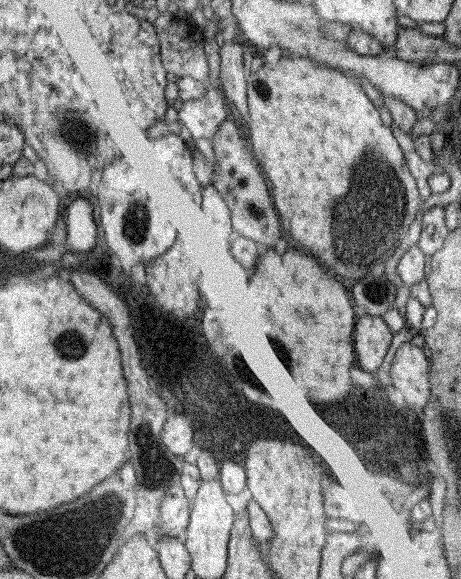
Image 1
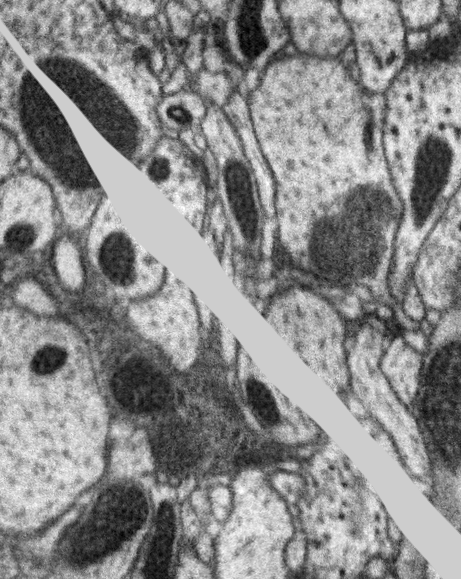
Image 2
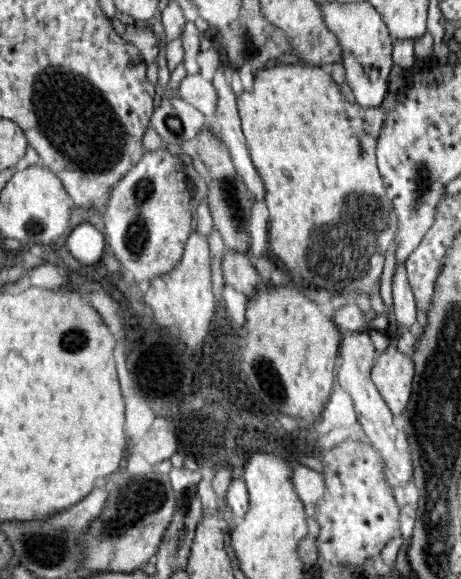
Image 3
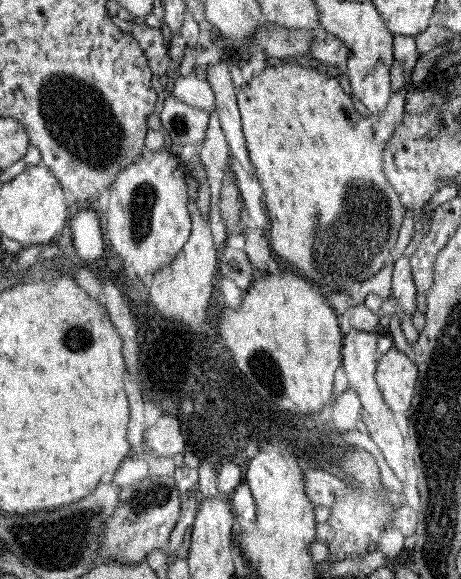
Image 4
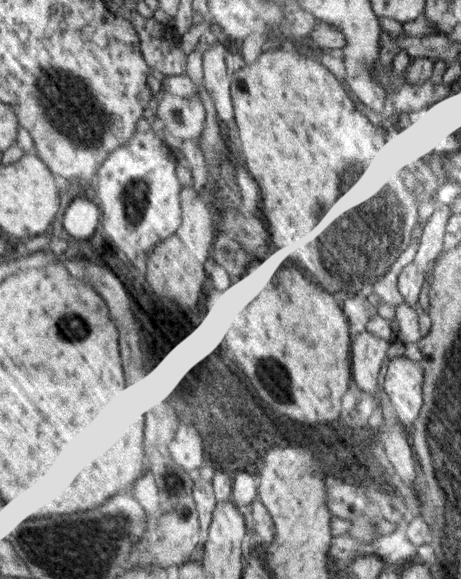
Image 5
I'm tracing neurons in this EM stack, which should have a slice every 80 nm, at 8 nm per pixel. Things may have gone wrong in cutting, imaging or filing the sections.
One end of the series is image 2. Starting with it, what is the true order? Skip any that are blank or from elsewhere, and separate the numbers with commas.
2, 3, 4, 5, 1

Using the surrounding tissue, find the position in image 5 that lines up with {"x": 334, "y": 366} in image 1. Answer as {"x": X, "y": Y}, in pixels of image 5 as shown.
{"x": 333, "y": 384}

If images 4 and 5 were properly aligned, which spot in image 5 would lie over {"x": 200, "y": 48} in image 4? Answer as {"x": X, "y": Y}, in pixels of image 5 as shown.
{"x": 194, "y": 41}

